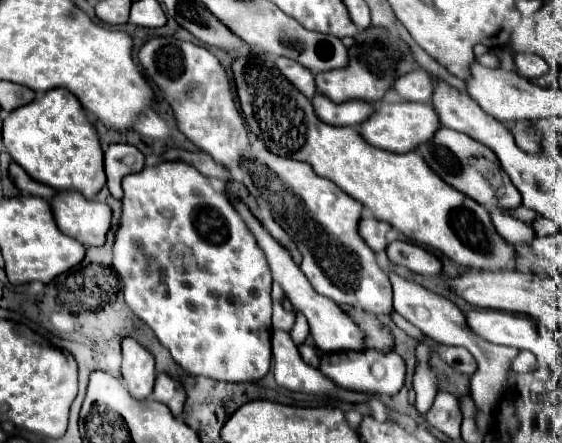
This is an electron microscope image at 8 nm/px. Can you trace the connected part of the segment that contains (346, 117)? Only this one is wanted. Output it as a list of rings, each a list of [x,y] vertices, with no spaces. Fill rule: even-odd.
[[[321,93],[313,97],[313,107],[317,107],[317,115],[321,117],[321,121],[329,125],[349,125],[349,127],[361,125],[375,111],[375,103],[355,101],[355,99],[333,103],[327,95],[323,97]]]

